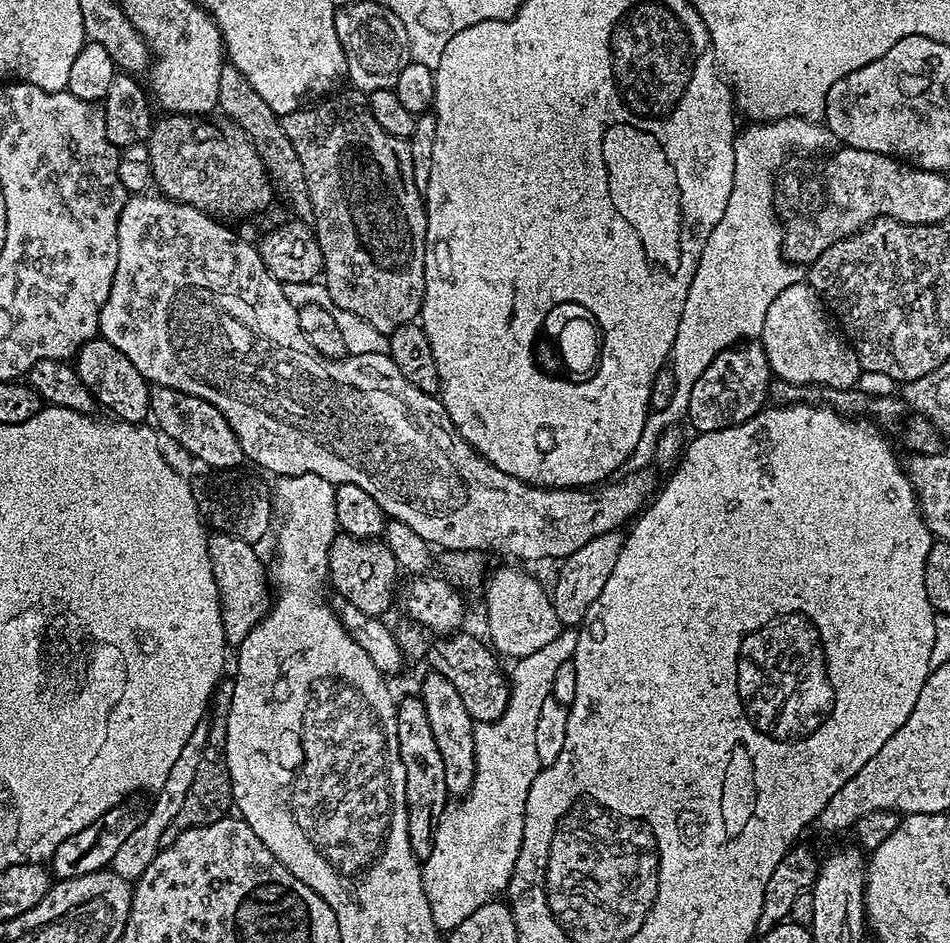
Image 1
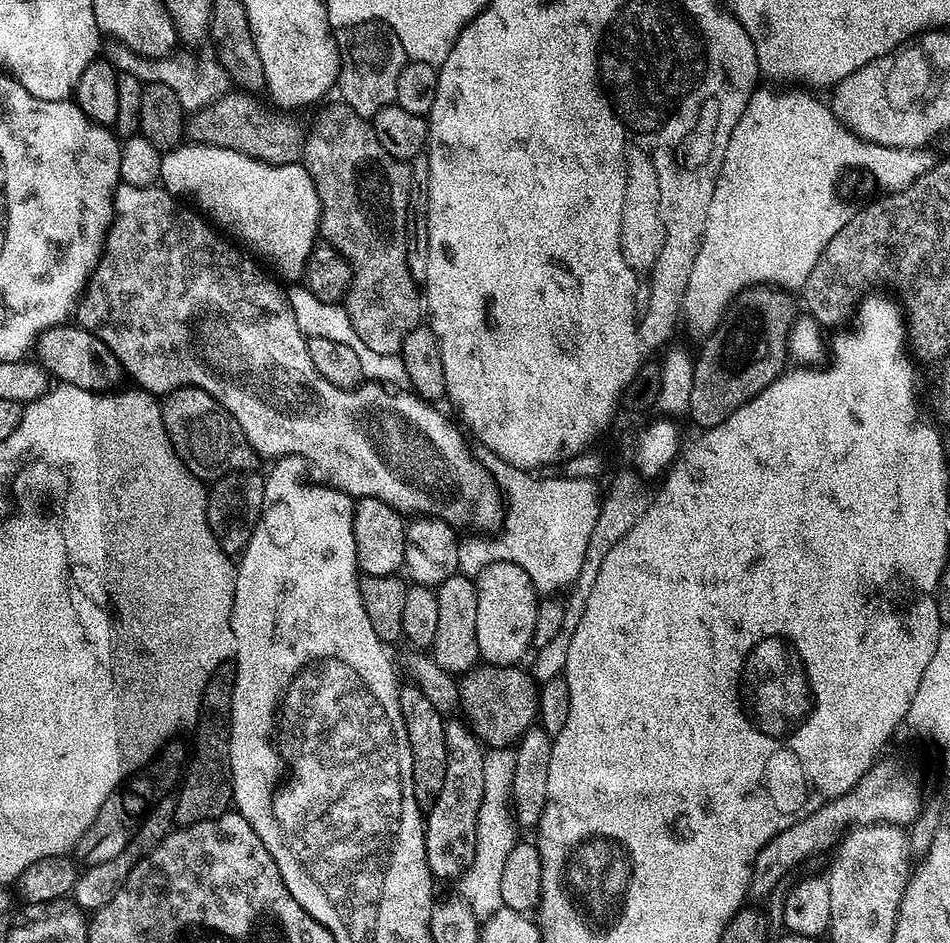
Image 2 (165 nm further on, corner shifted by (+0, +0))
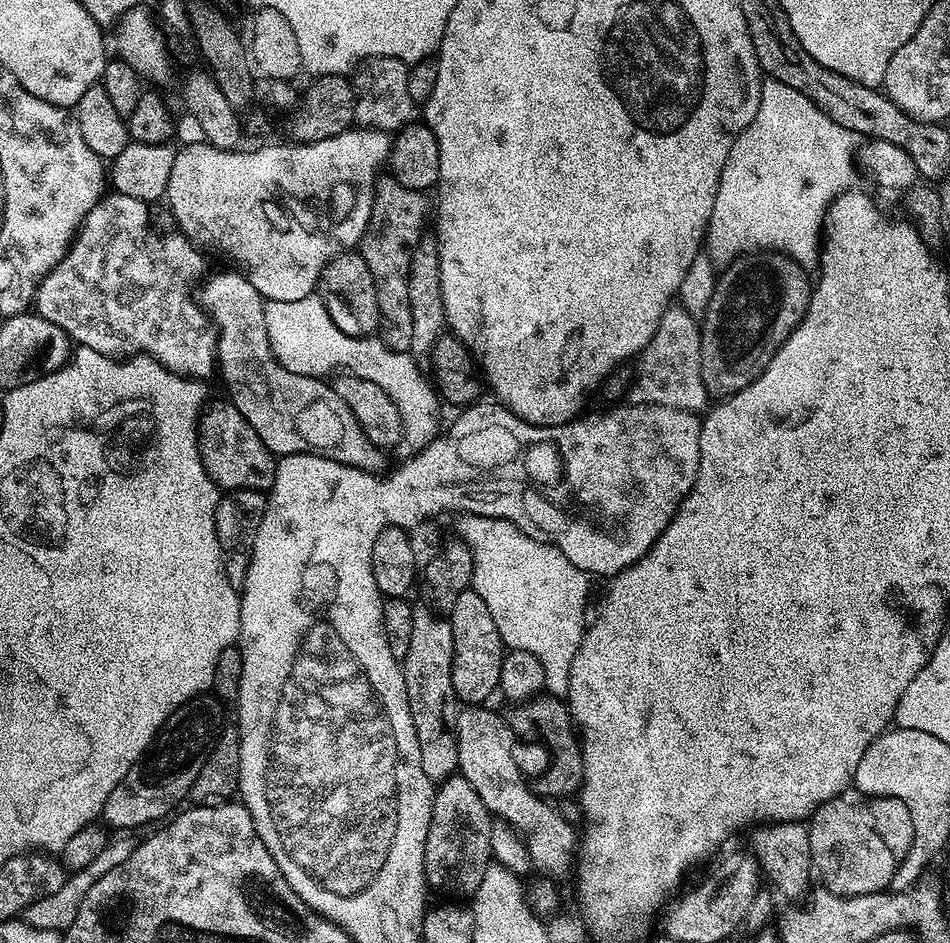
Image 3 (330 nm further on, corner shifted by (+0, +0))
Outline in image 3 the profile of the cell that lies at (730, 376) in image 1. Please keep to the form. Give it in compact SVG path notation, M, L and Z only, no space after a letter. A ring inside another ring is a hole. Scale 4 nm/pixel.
M767 250L738 256L717 275L713 297L700 324L700 369L709 397L732 396L750 386L764 373L770 358L774 358L782 342L786 342L806 314L814 287L813 281L808 281L808 276L806 269L794 262L794 258L784 252Z

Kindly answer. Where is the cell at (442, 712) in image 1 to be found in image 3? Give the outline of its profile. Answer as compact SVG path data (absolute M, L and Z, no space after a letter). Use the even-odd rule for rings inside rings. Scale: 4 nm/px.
M455 772L441 781L433 793L430 830L424 855L425 883L446 894L475 895L492 862L490 830L493 819L470 782Z

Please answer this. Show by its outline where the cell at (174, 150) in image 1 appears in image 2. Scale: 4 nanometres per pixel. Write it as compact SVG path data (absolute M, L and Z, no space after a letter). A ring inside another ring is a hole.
M230 90L218 102L214 102L210 107L203 108L191 113L186 124L186 132L195 143L213 144L219 148L229 148L238 150L247 156L255 156L258 160L265 160L268 164L295 164L304 155L304 145L306 143L306 128L295 120L293 113L288 110L281 110L276 106L269 106L260 101L261 97L256 94L249 94L243 90Z

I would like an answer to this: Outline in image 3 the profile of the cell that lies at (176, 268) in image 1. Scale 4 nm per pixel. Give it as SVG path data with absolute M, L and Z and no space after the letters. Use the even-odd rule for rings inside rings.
M115 190L101 196L94 210L86 214L62 262L36 288L34 311L46 322L54 322L81 348L117 358L152 356L179 376L208 378L217 367L217 329L193 296L194 285L206 272L205 253L179 230L155 236L148 225L148 208L149 201L130 198Z

